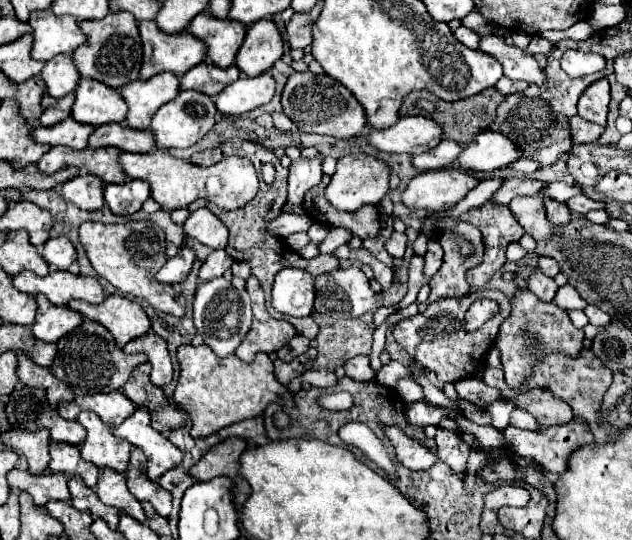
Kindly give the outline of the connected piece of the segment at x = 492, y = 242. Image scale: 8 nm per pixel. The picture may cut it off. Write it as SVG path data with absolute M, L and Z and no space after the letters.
M486 202L484 206L480 206L480 208L472 208L470 212L462 214L462 216L456 218L456 220L452 220L452 218L442 218L442 220L436 224L436 230L440 232L442 228L450 228L450 226L454 226L454 224L460 222L460 220L472 222L472 224L482 232L485 248L483 262L478 266L471 268L466 273L467 282L472 288L482 288L482 286L491 279L494 272L498 272L498 270L504 266L508 244L520 240L520 236L524 234L524 228L522 228L522 226L516 222L516 218L510 214L510 208L508 208L508 206L498 206L498 204L492 204L492 202Z

